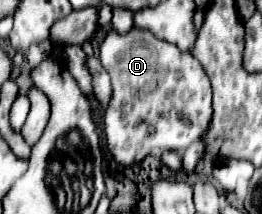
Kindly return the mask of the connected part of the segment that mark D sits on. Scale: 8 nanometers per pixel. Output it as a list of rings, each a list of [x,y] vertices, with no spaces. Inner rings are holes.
[[[133,28],[125,36],[119,36],[115,30],[111,30],[101,44],[101,64],[111,76],[111,98],[103,116],[105,142],[117,164],[129,168],[147,156],[157,156],[165,150],[185,152],[189,144],[203,140],[203,134],[211,126],[213,118],[211,84],[201,62],[191,52],[181,52],[177,46],[157,40],[145,30]]]

